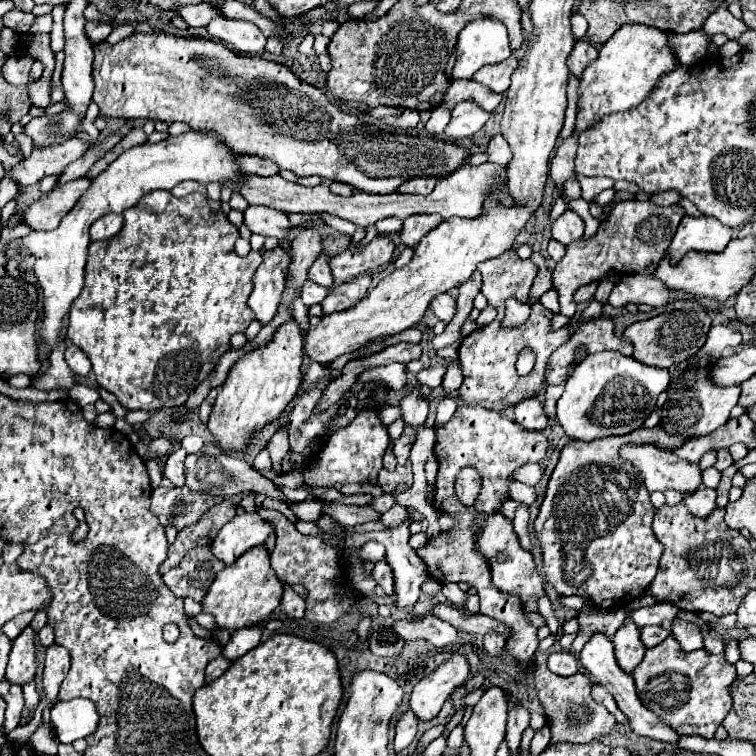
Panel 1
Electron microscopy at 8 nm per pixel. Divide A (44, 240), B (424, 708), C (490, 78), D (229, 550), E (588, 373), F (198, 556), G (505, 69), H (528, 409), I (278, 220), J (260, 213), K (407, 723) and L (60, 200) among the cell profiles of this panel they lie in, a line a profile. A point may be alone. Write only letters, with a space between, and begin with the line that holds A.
A
B
C G
D
E
F
H
I J
K
L

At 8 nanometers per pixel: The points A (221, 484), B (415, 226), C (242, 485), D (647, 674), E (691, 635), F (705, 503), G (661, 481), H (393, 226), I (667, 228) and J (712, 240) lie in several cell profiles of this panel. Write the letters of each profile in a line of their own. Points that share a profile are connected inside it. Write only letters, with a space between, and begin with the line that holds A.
A C
B
D
E
F
G
H
I
J

